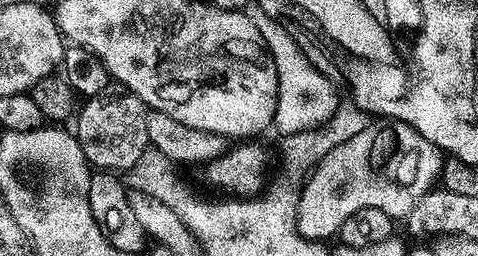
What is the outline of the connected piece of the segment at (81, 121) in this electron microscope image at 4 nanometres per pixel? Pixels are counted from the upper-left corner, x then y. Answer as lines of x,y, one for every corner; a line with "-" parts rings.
105,93
97,98
87,100
75,116
74,134
80,143
89,164
100,173
131,172
150,147
146,133
146,117
149,108
137,95

